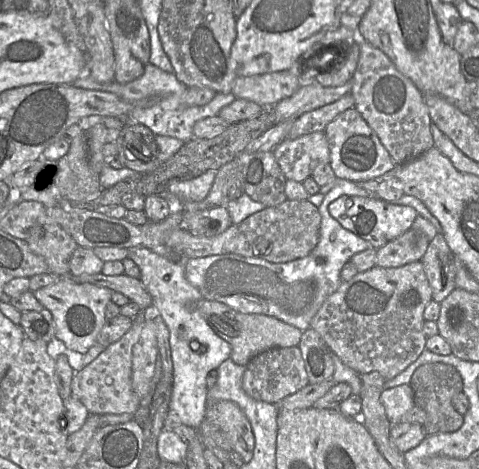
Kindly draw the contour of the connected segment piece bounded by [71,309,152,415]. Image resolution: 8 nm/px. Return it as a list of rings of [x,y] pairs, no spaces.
[[[145,309],[133,319],[132,327],[116,342],[106,347],[91,363],[74,374],[72,394],[90,414],[134,414],[140,399],[132,388],[132,348],[137,342],[145,320],[150,318],[152,309]]]

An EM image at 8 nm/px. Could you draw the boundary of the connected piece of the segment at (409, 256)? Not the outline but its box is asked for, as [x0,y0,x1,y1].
[376,228,429,268]

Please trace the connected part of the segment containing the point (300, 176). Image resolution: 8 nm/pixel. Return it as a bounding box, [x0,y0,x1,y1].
[273,132,330,183]

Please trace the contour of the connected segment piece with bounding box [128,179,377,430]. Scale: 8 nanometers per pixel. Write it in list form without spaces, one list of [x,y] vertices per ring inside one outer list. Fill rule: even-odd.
[[[345,179],[328,193],[320,193],[324,199],[319,207],[319,242],[309,255],[291,262],[272,263],[261,258],[225,253],[186,259],[180,263],[162,255],[160,249],[128,248],[128,257],[139,267],[140,281],[152,297],[152,307],[160,314],[170,333],[173,390],[165,428],[171,430],[179,424],[199,428],[207,408],[206,376],[231,355],[230,344],[214,332],[196,309],[199,300],[220,302],[243,314],[272,316],[303,332],[310,328],[312,318],[324,301],[342,284],[340,272],[345,263],[370,247],[367,241],[342,227],[331,216],[329,205],[343,195],[377,197],[376,193]],[[318,257],[325,259],[323,265],[317,263]]]

